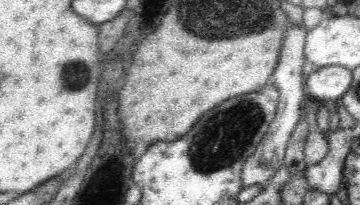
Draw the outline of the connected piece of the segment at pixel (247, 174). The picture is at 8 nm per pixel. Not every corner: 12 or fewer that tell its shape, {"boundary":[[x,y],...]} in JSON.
{"boundary":[[290,24],[270,81],[276,116],[240,170],[243,188],[268,183],[285,164],[306,95],[306,31]]}

